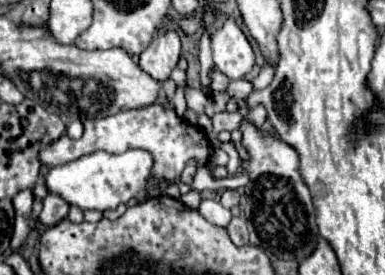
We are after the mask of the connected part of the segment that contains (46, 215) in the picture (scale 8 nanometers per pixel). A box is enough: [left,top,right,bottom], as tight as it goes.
[40,193,70,227]

